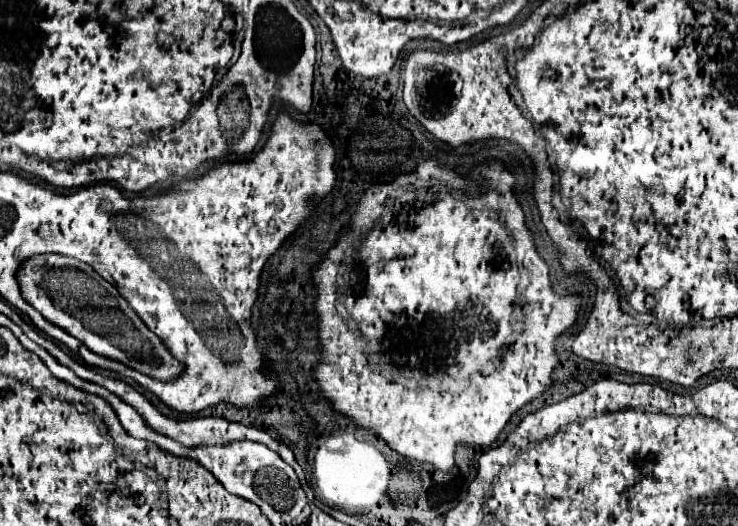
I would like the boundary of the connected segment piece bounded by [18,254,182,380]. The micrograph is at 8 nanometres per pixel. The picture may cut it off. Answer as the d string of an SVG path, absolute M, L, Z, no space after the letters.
M44 254L30 258L22 272L18 272L24 300L50 318L50 322L66 328L72 336L84 342L96 354L134 366L152 378L170 380L182 372L182 364L170 356L160 338L152 334L144 322L134 314L130 304L124 302L120 292L98 276L86 262L78 262L68 256Z

